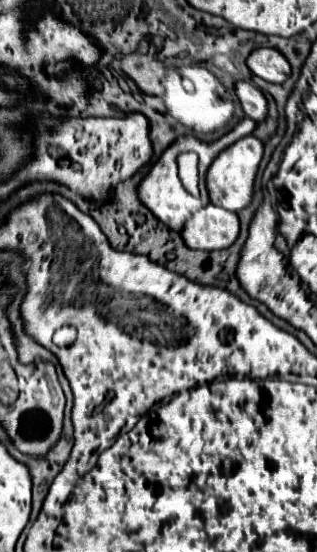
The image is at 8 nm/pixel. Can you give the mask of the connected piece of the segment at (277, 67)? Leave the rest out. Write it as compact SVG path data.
M256 49L248 57L248 67L268 83L284 83L292 73L288 59L276 49Z

